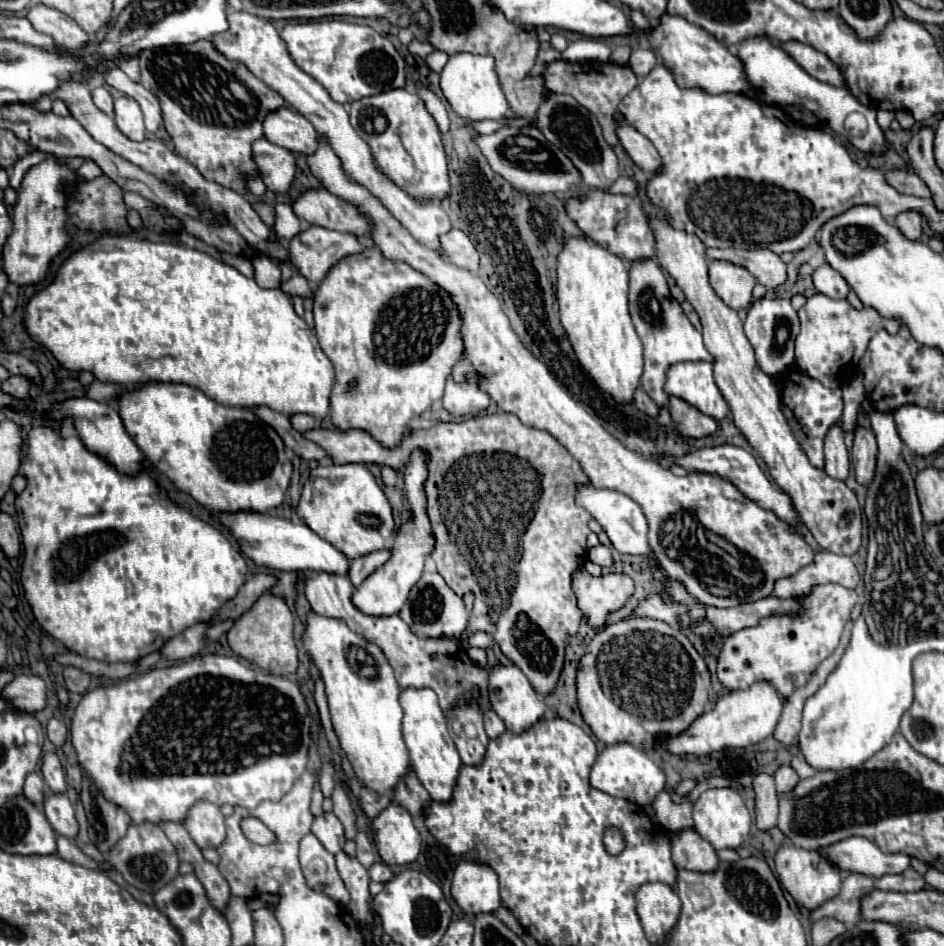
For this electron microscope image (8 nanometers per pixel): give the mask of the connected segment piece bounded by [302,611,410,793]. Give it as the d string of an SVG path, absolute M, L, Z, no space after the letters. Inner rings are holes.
M314 611L306 613L302 645L324 681L332 725L356 777L378 793L390 791L410 769L410 757L400 731L400 687L382 649L356 635L342 619L324 617Z

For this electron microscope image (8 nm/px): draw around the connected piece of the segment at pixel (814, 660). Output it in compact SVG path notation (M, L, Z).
M836 583L816 585L802 599L802 611L794 615L762 617L758 625L728 635L720 649L720 657L716 659L716 673L722 687L730 691L748 689L752 683L764 679L780 697L788 699L792 691L806 685L816 667L834 653L856 601L858 595L854 589Z

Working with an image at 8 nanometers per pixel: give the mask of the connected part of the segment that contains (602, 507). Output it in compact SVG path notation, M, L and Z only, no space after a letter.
M590 483L586 487L580 487L578 495L576 495L576 505L584 507L590 511L590 515L604 527L606 535L610 537L612 545L628 555L650 555L652 557L652 549L648 549L648 525L646 525L646 517L640 509L638 503L634 503L630 497L616 493L616 491L608 491L608 489L596 489Z

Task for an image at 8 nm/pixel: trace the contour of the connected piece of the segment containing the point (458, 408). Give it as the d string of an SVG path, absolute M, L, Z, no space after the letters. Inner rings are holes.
M452 377L446 381L442 401L444 401L444 409L456 417L484 411L492 403L490 395L480 389L476 379L466 379L464 383L456 383Z

